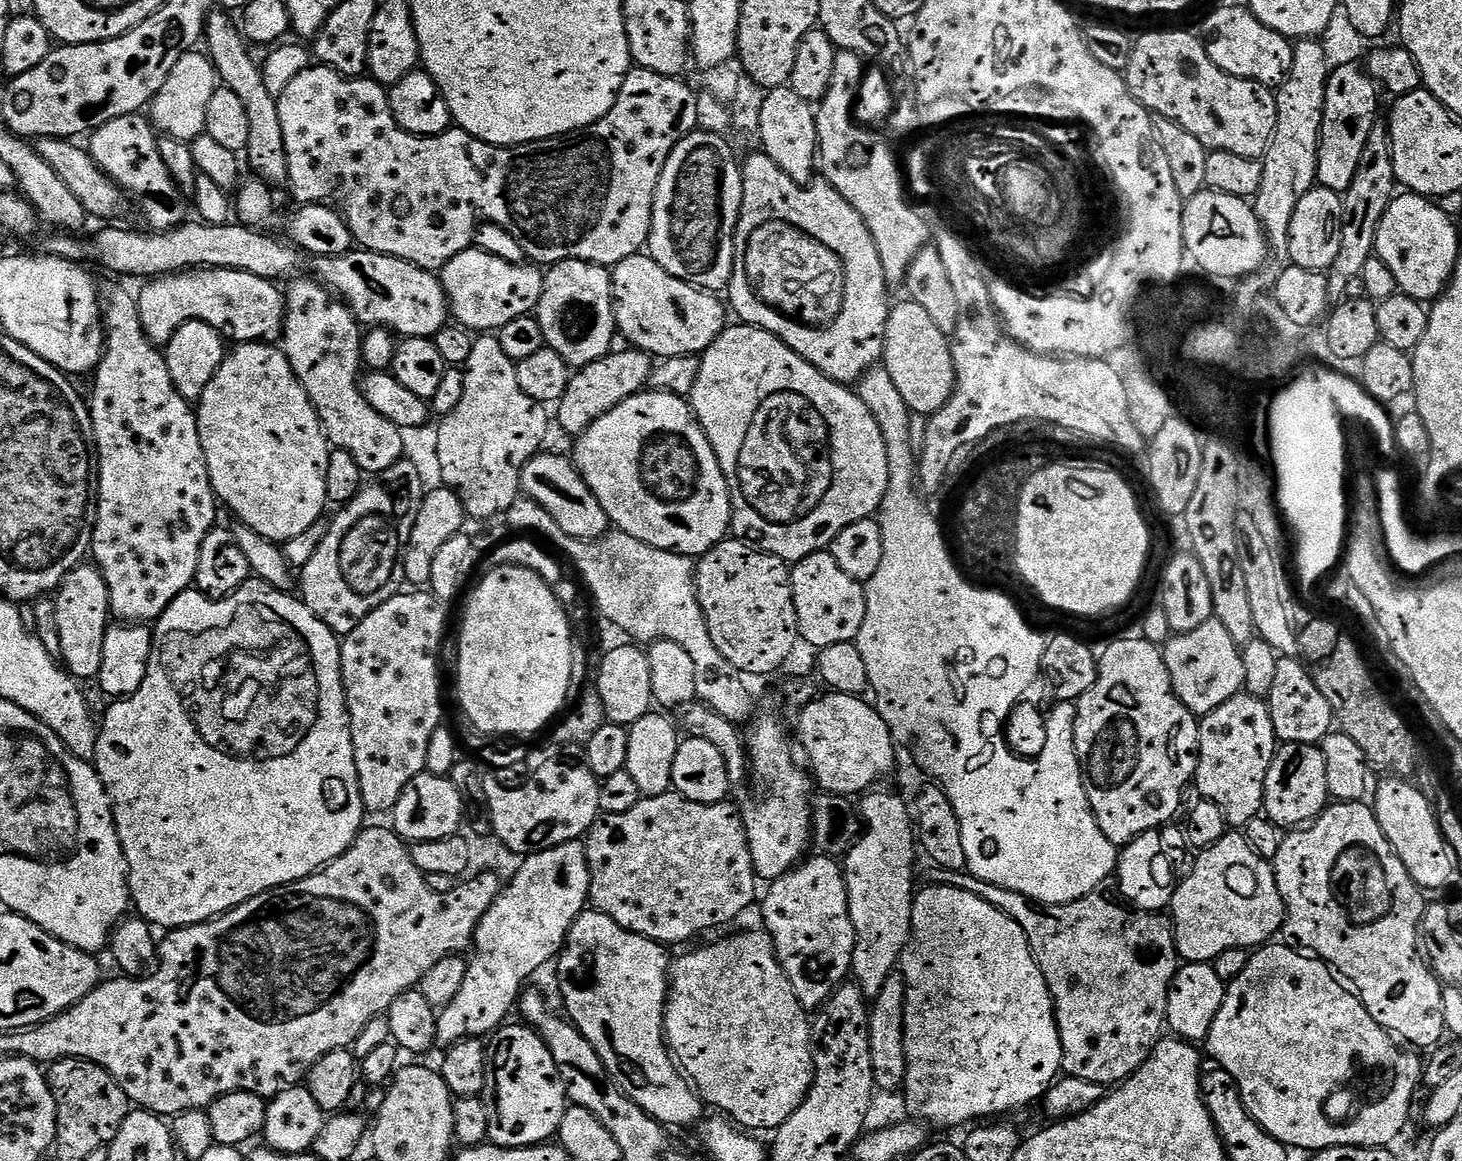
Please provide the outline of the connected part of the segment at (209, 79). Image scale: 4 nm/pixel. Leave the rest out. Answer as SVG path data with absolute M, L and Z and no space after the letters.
M193 50L178 58L174 70L170 70L170 78L162 82L162 90L158 90L158 94L152 99L150 123L153 129L157 133L185 142L205 135L206 106L210 106L210 98L214 98L217 87L216 68L203 51Z

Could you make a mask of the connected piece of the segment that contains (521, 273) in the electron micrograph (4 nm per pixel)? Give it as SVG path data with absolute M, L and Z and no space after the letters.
M468 246L457 252L460 252L457 256L456 253L449 255L448 261L438 272L440 285L444 288L457 325L476 334L492 334L505 328L507 324L514 324L518 318L535 313L536 304L542 298L545 278L545 273L535 263L511 264L494 254L486 254L475 246Z

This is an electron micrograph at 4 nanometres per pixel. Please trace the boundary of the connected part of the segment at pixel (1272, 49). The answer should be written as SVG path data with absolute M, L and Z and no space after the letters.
M1247 7L1220 8L1210 13L1204 24L1204 32L1210 62L1214 62L1214 66L1226 74L1265 86L1279 85L1287 76L1288 67L1292 64L1293 49L1289 37L1270 30Z

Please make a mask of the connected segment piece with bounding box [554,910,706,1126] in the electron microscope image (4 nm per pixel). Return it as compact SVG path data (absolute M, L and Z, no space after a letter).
M585 910L572 923L564 950L555 961L554 969L567 1019L575 1024L586 1042L594 1046L616 1087L625 1092L647 1116L662 1125L673 1126L688 1124L696 1119L699 1121L705 1115L706 1105L678 1067L664 1038L664 1005L668 996L670 971L670 956L664 952L667 952L665 945L659 944L657 940L618 926L618 922L606 914Z

